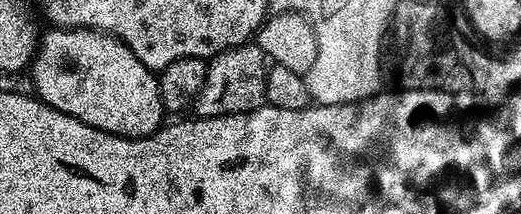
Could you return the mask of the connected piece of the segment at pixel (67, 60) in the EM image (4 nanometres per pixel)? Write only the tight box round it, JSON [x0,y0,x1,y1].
[29,27,165,140]

